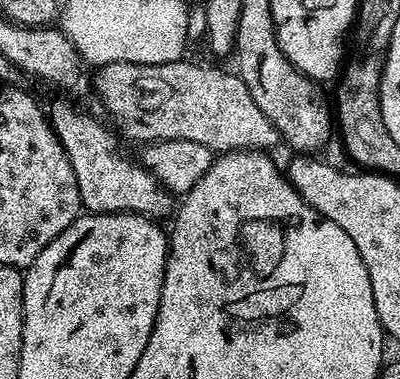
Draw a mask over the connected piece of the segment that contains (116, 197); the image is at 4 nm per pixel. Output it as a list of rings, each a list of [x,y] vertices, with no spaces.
[[[66,96],[52,101],[50,108],[48,104],[48,119],[68,154],[68,162],[72,162],[83,209],[87,213],[139,212],[151,218],[169,217],[176,208],[175,197],[135,157],[133,160],[118,149],[119,133],[99,116],[89,116]]]

